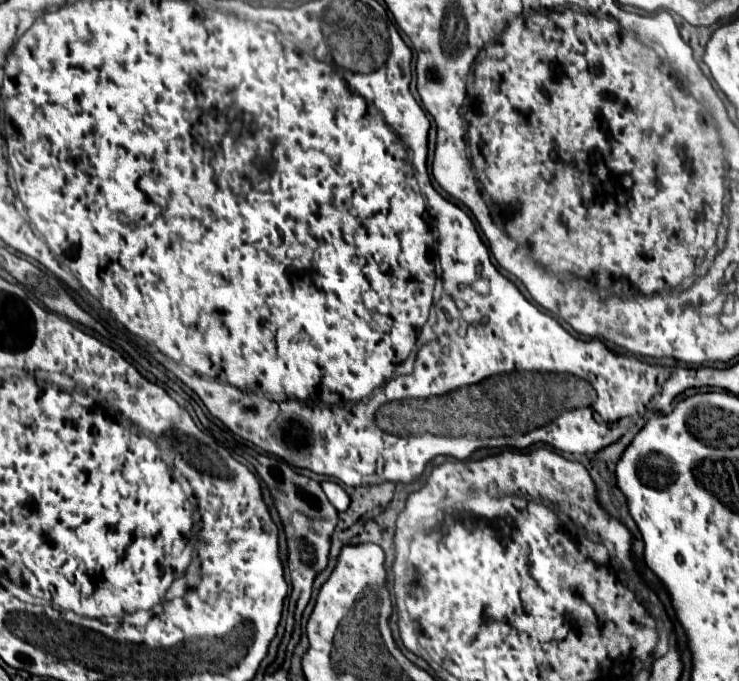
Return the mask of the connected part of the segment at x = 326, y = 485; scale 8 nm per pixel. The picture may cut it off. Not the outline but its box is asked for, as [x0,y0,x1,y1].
[321,482,349,512]

